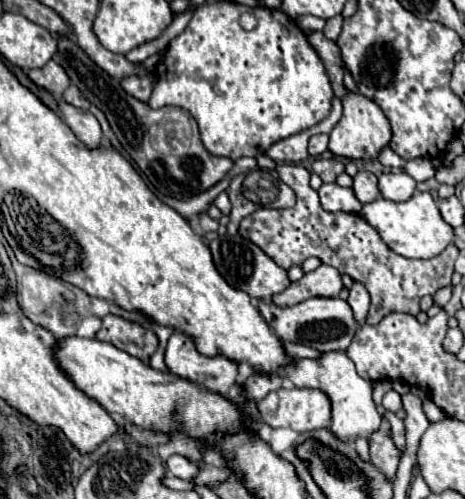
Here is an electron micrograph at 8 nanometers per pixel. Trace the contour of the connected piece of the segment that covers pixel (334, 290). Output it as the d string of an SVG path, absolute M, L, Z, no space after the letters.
M320 265L316 271L306 273L300 281L290 283L290 287L272 297L274 305L290 307L310 297L338 297L342 291L340 273L330 265Z

